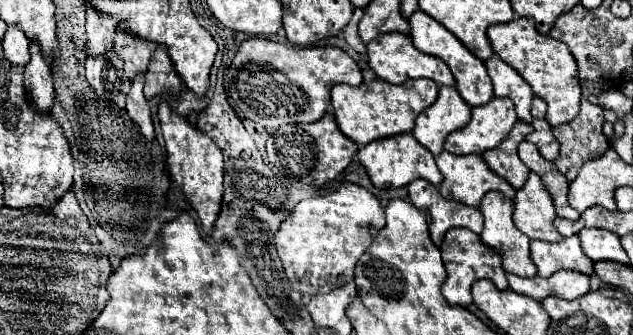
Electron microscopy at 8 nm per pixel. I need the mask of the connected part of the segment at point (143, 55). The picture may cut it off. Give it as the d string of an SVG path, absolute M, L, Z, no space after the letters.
M119 31L115 37L113 49L125 63L127 79L133 81L137 73L147 73L149 59L151 59L153 51L157 49L157 45L151 41L139 41L137 37L129 37L127 33Z

